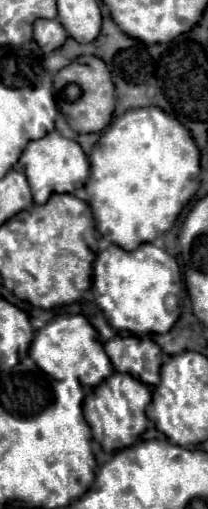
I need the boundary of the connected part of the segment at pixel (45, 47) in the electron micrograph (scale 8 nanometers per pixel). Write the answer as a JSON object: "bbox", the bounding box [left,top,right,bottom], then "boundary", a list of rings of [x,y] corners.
{"bbox":[33,18,67,52],"boundary":[[[39,18],[33,24],[33,38],[35,38],[35,42],[39,44],[39,48],[43,52],[53,52],[53,50],[63,46],[63,42],[67,38],[67,32],[63,30],[59,20],[43,20],[43,18]]]}

